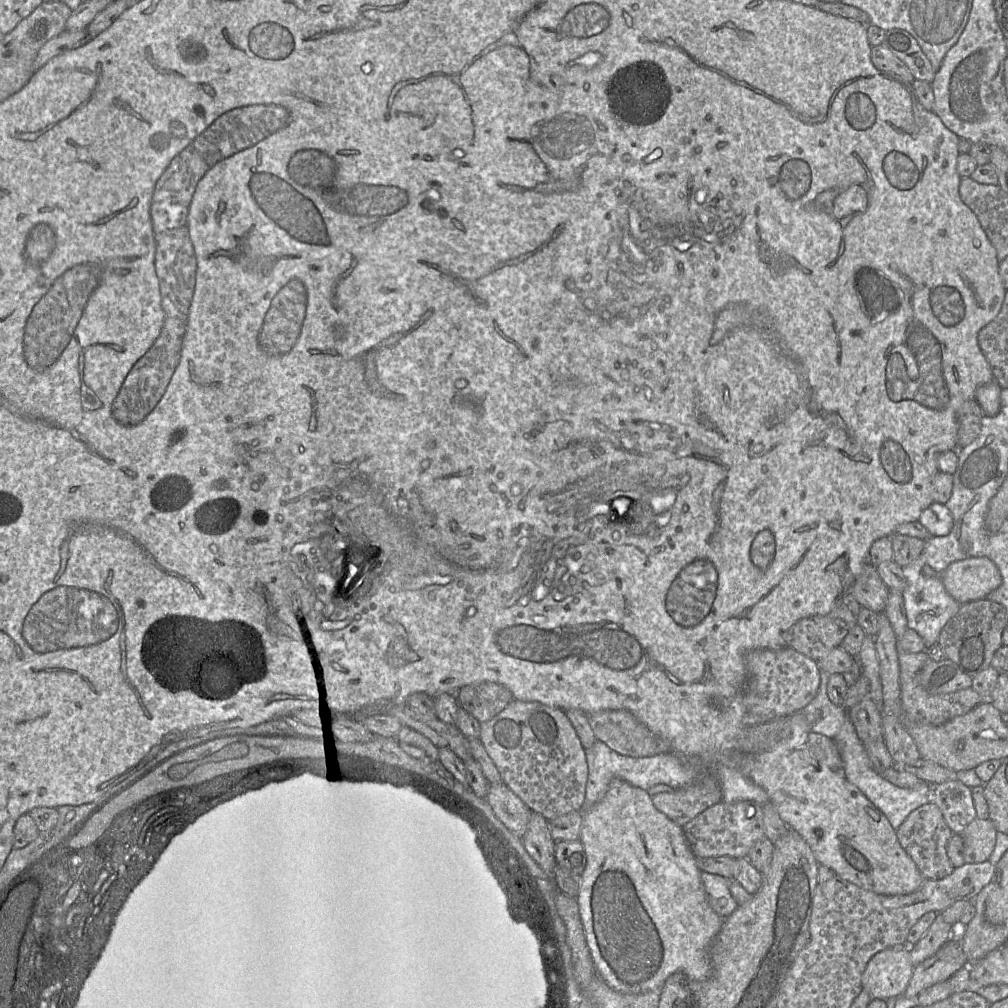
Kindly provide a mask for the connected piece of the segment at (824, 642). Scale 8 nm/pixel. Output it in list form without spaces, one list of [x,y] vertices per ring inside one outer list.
[[[841,602],[826,615],[800,619],[784,632],[784,639],[787,647],[817,662],[839,647],[856,624],[857,617]]]

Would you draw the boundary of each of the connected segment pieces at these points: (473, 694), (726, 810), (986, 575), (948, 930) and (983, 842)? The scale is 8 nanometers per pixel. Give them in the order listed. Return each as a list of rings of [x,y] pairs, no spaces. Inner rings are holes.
[[[483,682],[462,687],[456,693],[456,699],[461,708],[484,723],[501,712],[514,698],[505,686]]]
[[[720,801],[708,807],[691,821],[683,831],[696,858],[730,856],[746,858],[753,845],[765,835],[762,806],[754,801],[725,803]]]
[[[987,557],[952,562],[942,574],[947,593],[960,604],[981,600],[1002,583],[996,564]]]
[[[939,913],[921,939],[909,945],[913,967],[933,956],[952,936],[956,936],[957,927],[945,922]]]
[[[975,818],[962,832],[965,863],[989,860],[995,845],[997,830],[990,819]]]

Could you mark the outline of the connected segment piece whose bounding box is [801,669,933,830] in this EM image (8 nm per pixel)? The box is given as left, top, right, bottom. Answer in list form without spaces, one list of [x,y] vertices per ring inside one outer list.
[[[820,669],[820,685],[814,699],[801,712],[809,721],[811,732],[833,738],[839,749],[846,779],[855,785],[889,820],[897,830],[908,815],[918,807],[932,801],[932,788],[927,782],[918,784],[915,788],[901,788],[882,778],[872,767],[864,745],[857,736],[855,726],[849,718],[848,711],[843,706],[834,705],[827,696],[827,683],[830,674]]]

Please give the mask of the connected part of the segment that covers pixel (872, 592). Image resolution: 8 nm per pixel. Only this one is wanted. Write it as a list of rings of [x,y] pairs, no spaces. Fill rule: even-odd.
[[[867,561],[856,579],[850,595],[861,607],[881,613],[886,609],[888,594],[889,588],[881,579],[877,568]]]

